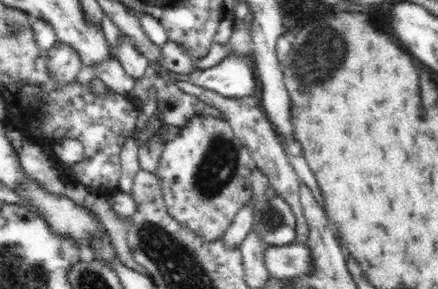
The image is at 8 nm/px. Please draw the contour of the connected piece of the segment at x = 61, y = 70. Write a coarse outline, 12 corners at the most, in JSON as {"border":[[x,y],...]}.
{"border":[[66,43],[47,50],[46,65],[54,81],[76,81],[80,55]]}

